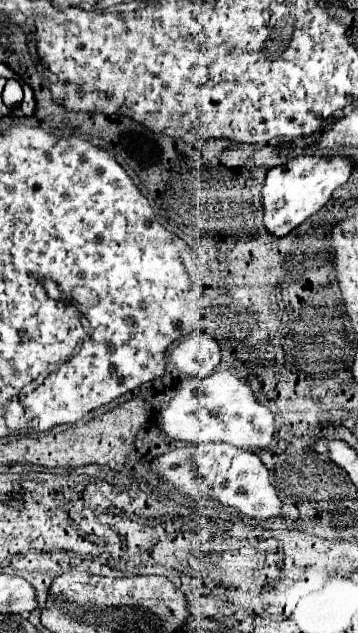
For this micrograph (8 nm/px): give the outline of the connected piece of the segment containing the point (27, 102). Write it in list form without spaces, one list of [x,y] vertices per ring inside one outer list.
[[[22,83],[22,89],[24,89],[24,101],[22,101],[22,103],[24,103],[24,107],[22,107],[22,109],[24,109],[24,111],[28,113],[28,117],[30,117],[30,115],[34,115],[34,109],[36,109],[34,91],[32,91],[28,85],[24,85],[24,83]]]

